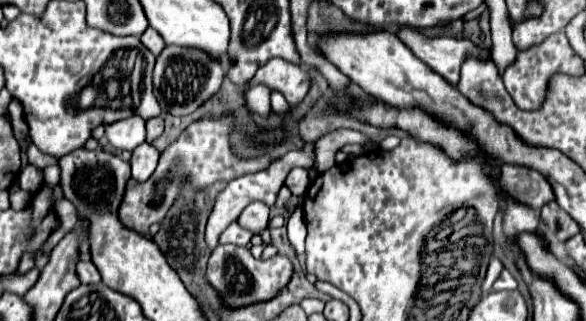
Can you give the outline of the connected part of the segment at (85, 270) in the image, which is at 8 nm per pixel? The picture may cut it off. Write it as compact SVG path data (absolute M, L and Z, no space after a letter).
M78 261L76 265L76 275L82 283L100 283L100 273L92 265L92 261Z

